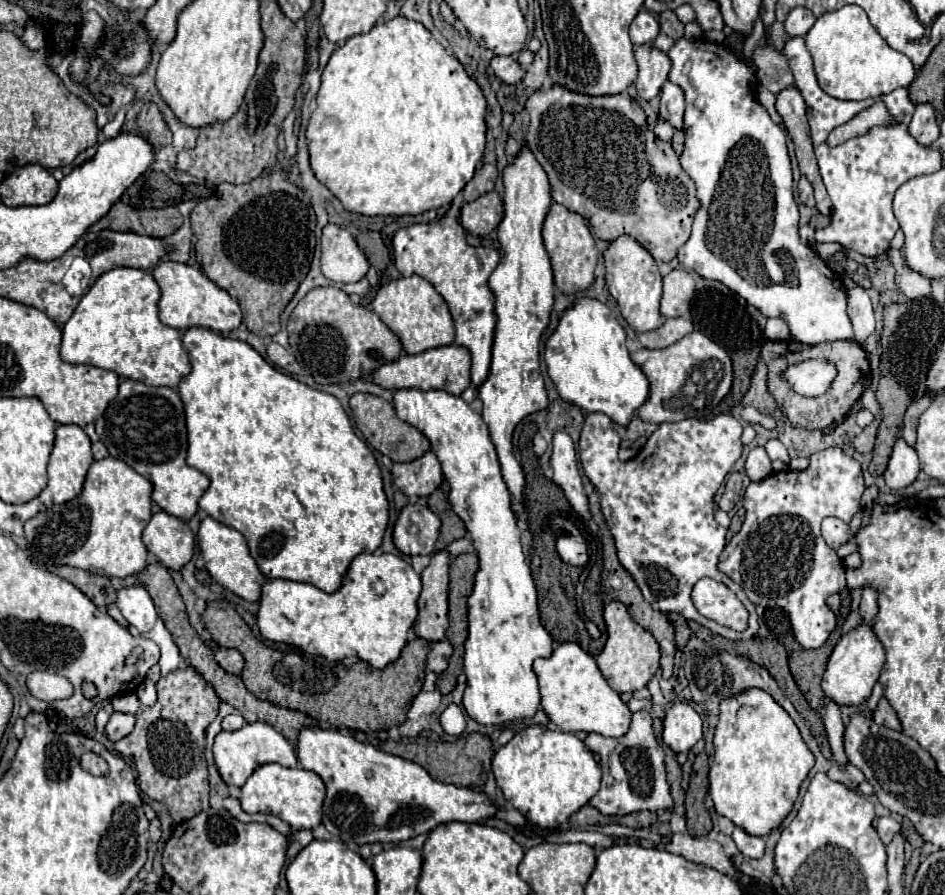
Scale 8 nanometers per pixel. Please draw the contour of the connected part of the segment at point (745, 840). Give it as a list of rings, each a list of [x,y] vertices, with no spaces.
[[[734,827],[734,843],[742,851],[744,857],[760,859],[764,855],[764,837],[756,837],[746,833],[742,827]]]

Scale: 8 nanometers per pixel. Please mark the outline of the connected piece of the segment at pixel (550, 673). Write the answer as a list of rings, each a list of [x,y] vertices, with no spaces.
[[[560,643],[548,659],[536,659],[532,669],[534,669],[534,673],[538,677],[538,685],[540,685],[540,695],[542,695],[540,707],[548,715],[548,719],[556,727],[560,727],[562,731],[568,731],[568,733],[576,733],[576,731],[600,733],[604,737],[622,737],[628,731],[630,715],[632,715],[628,705],[620,699],[620,695],[614,689],[610,689],[610,685],[606,683],[606,679],[602,677],[600,669],[598,669],[594,657],[584,653],[578,643]]]

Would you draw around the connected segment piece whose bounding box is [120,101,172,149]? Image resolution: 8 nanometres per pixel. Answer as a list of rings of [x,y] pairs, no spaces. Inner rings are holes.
[[[134,101],[126,113],[120,133],[140,133],[156,149],[172,143],[172,133],[152,101]]]

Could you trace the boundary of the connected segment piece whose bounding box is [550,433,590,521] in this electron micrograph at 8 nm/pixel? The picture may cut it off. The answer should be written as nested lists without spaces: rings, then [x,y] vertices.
[[[554,433],[550,465],[554,469],[552,481],[562,487],[562,491],[564,491],[566,499],[570,501],[570,505],[574,507],[574,511],[588,521],[590,519],[588,499],[580,485],[580,473],[578,473],[578,465],[576,465],[576,457],[574,457],[574,443],[568,433]]]

